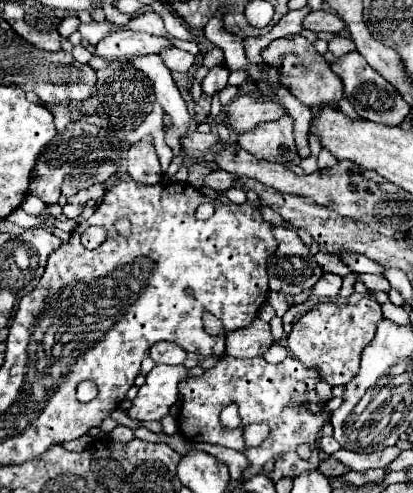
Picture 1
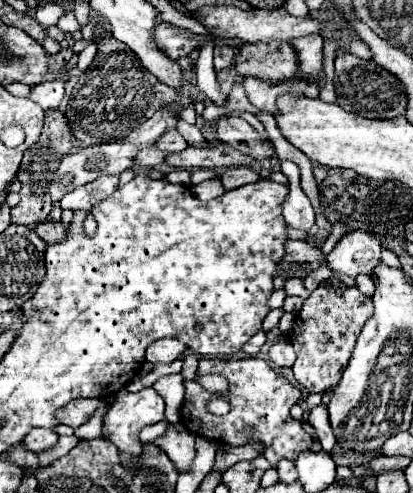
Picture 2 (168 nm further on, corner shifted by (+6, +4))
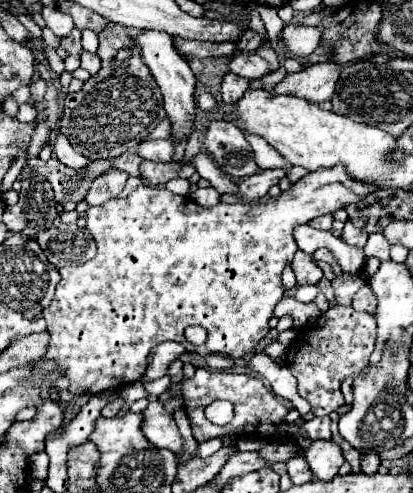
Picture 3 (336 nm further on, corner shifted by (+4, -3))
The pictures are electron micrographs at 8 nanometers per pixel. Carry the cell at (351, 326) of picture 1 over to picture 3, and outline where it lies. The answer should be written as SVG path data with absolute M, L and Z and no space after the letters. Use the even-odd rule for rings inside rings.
M335 304L321 314L319 326L305 330L291 346L287 354L287 366L299 382L299 394L311 404L313 416L329 416L345 404L341 394L341 382L361 372L375 348L377 324L367 312L357 312L351 306Z

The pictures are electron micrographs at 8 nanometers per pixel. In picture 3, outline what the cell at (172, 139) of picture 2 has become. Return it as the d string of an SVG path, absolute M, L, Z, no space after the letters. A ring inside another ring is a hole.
M143 140L139 144L137 154L143 160L153 160L153 162L169 162L173 156L175 144L171 140Z

